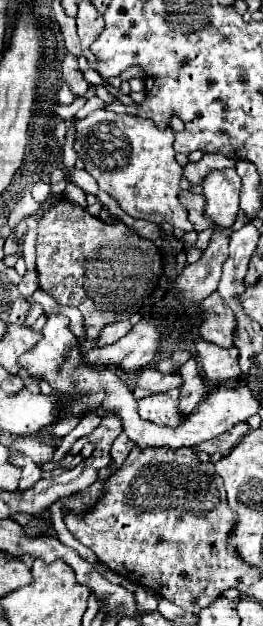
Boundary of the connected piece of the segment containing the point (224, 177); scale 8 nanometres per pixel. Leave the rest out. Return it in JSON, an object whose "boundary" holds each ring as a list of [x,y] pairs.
{"boundary":[[[235,168],[215,170],[205,176],[201,186],[205,196],[205,216],[209,216],[215,226],[229,228],[239,212],[239,174]]]}

